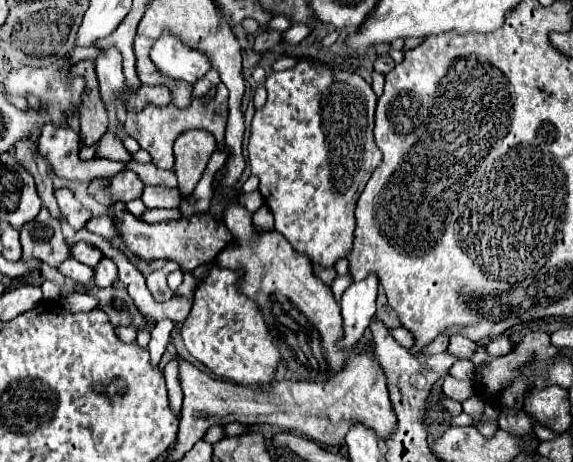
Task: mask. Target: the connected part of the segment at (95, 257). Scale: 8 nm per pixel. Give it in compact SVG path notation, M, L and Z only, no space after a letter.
M85 242L75 244L73 250L71 250L71 254L73 254L79 262L83 262L83 264L87 264L87 266L97 266L99 260L103 258L103 252L101 252L97 246L91 246L91 244L85 244Z

